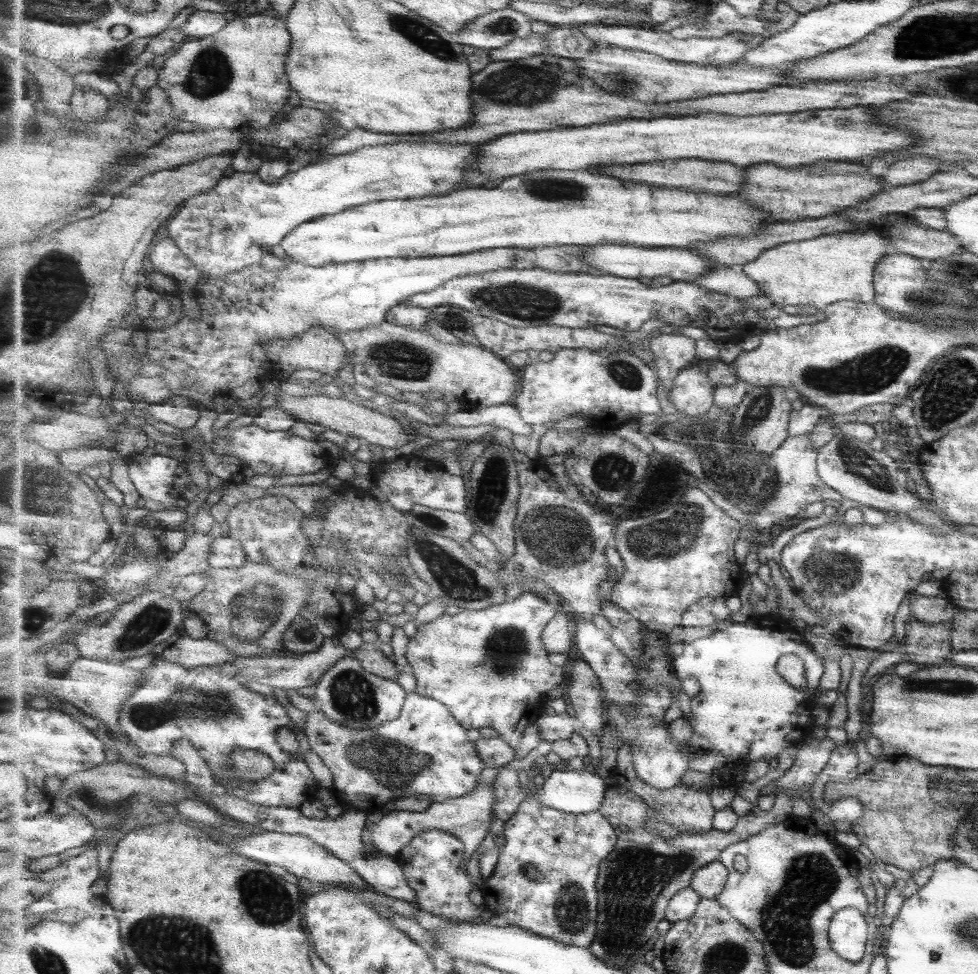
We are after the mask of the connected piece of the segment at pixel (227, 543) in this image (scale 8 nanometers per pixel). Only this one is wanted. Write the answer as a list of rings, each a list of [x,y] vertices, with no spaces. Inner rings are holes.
[[[229,534],[214,538],[210,546],[209,560],[212,568],[227,569],[237,569],[248,562],[243,545]]]

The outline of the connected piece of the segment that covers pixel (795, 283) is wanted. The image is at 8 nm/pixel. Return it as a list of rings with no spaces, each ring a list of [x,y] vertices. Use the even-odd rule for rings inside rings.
[[[879,230],[826,234],[803,242],[788,242],[768,248],[753,262],[744,265],[744,272],[759,284],[763,296],[784,306],[811,306],[826,310],[839,301],[870,304],[877,298],[874,290],[875,269],[880,260],[894,252],[892,240]]]

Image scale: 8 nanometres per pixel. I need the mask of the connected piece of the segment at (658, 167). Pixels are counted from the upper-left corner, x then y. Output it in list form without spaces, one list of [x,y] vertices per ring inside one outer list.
[[[701,159],[661,160],[645,164],[609,164],[597,165],[605,175],[616,179],[638,181],[641,184],[655,185],[657,188],[691,190],[691,192],[709,192],[709,194],[731,194],[741,192],[746,184],[746,170],[741,167]]]

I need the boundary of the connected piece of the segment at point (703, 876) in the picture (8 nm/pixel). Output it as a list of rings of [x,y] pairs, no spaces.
[[[717,860],[695,873],[690,888],[702,898],[717,899],[724,892],[729,876],[728,868]]]

